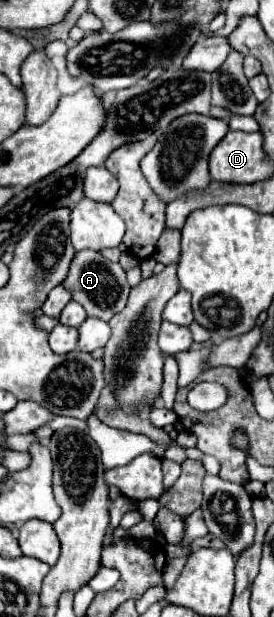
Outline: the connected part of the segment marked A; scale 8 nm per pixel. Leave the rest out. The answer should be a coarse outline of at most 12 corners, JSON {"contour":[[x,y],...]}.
{"contour":[[81,250],[61,286],[109,322],[125,308],[125,270]]}

